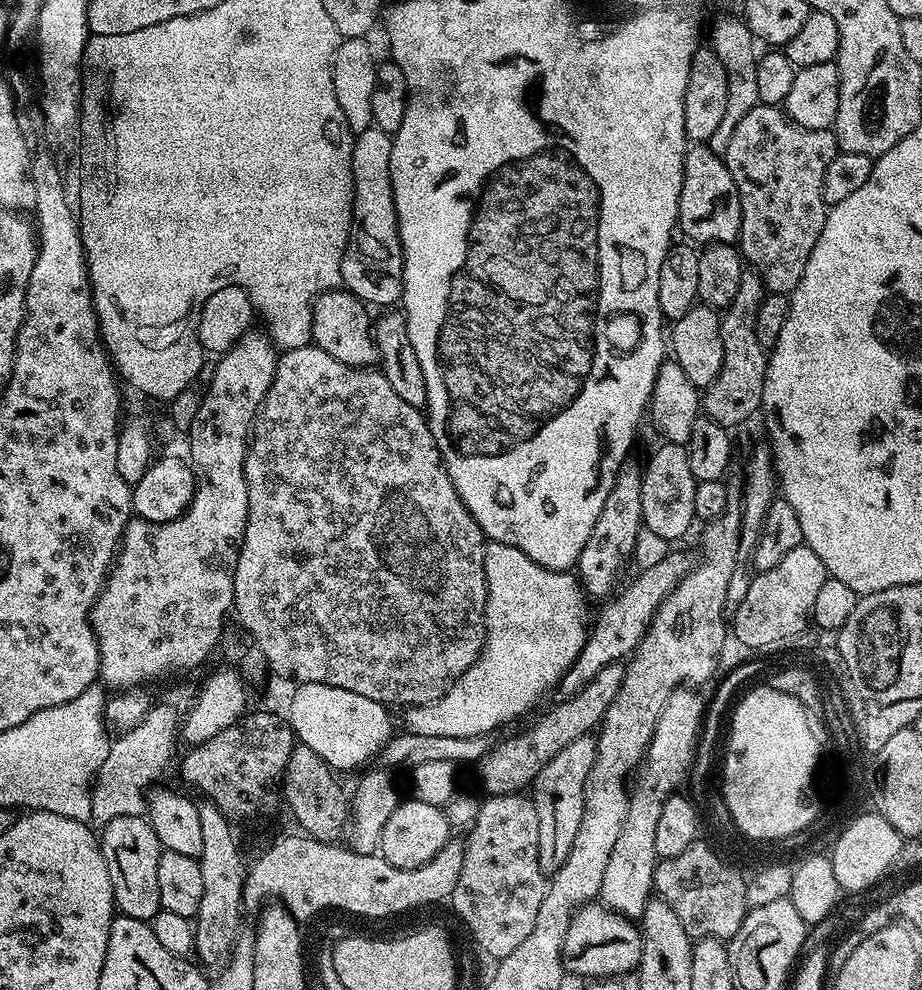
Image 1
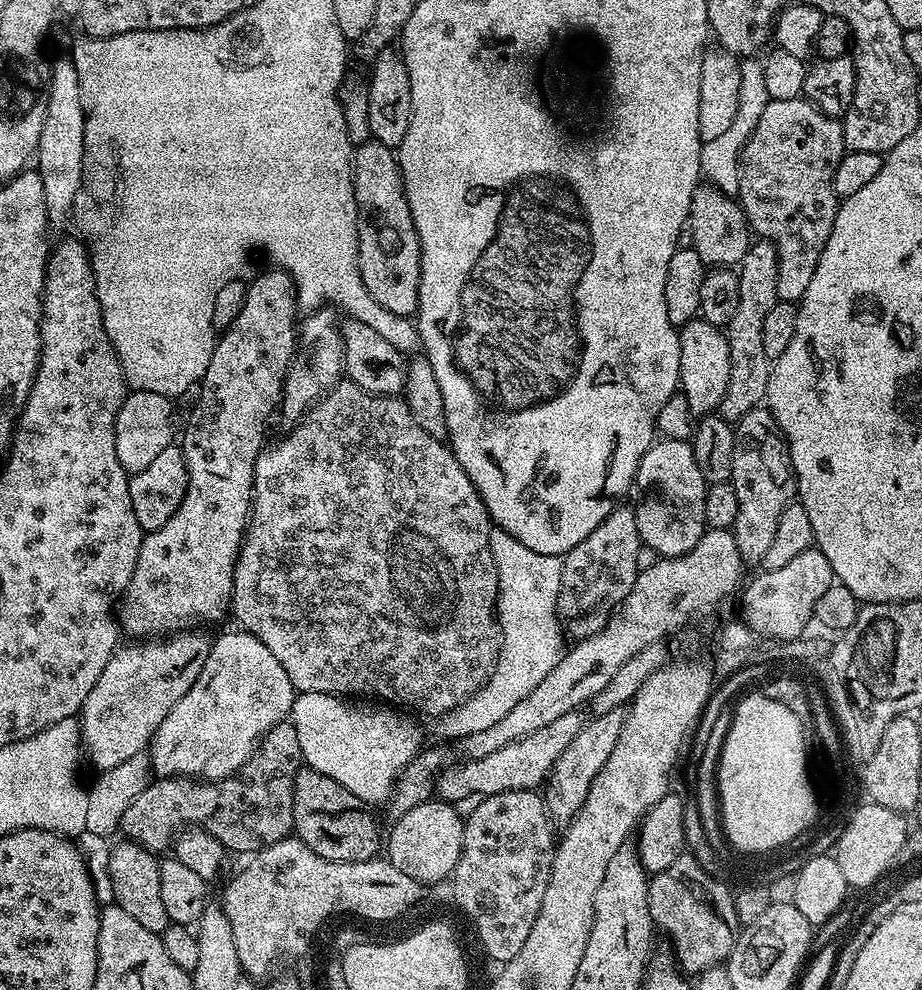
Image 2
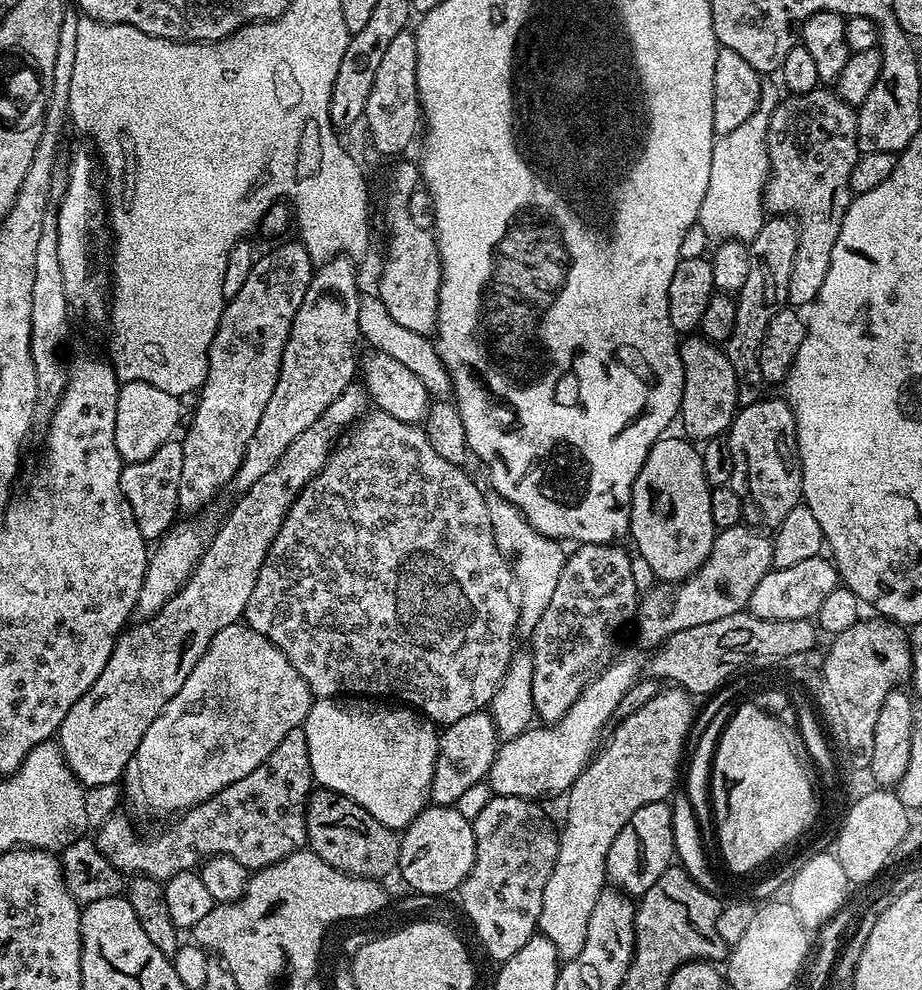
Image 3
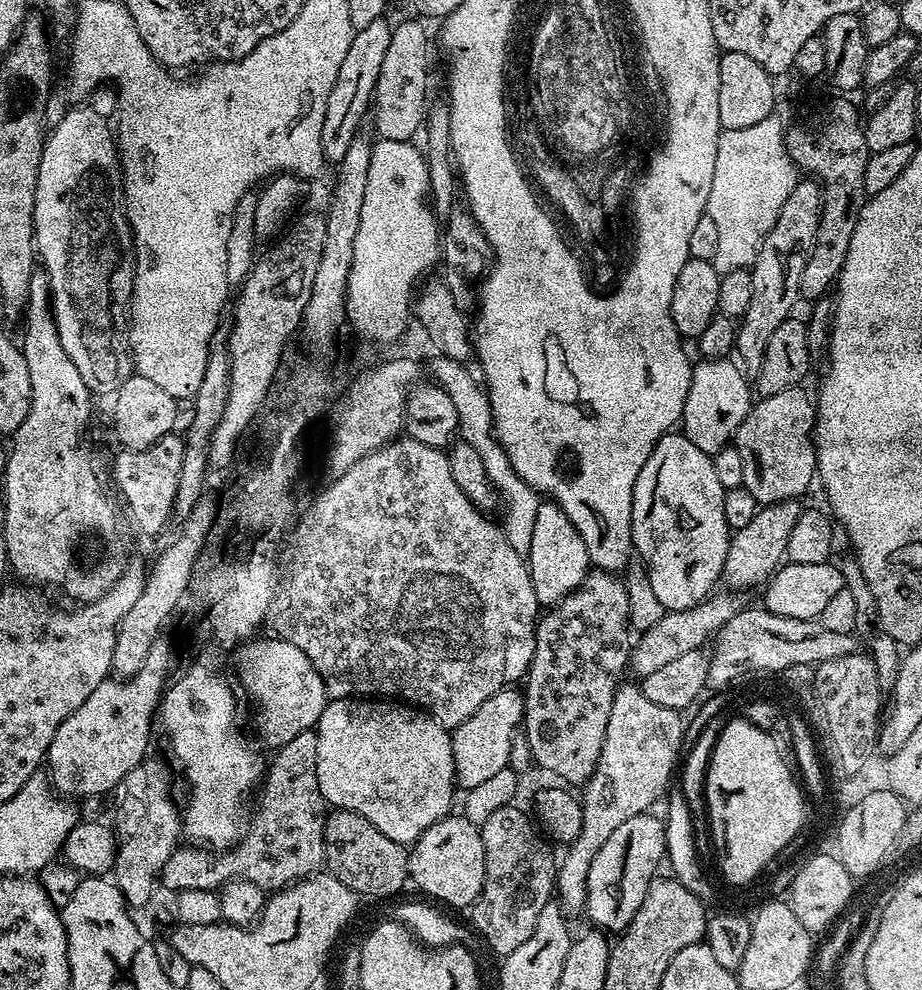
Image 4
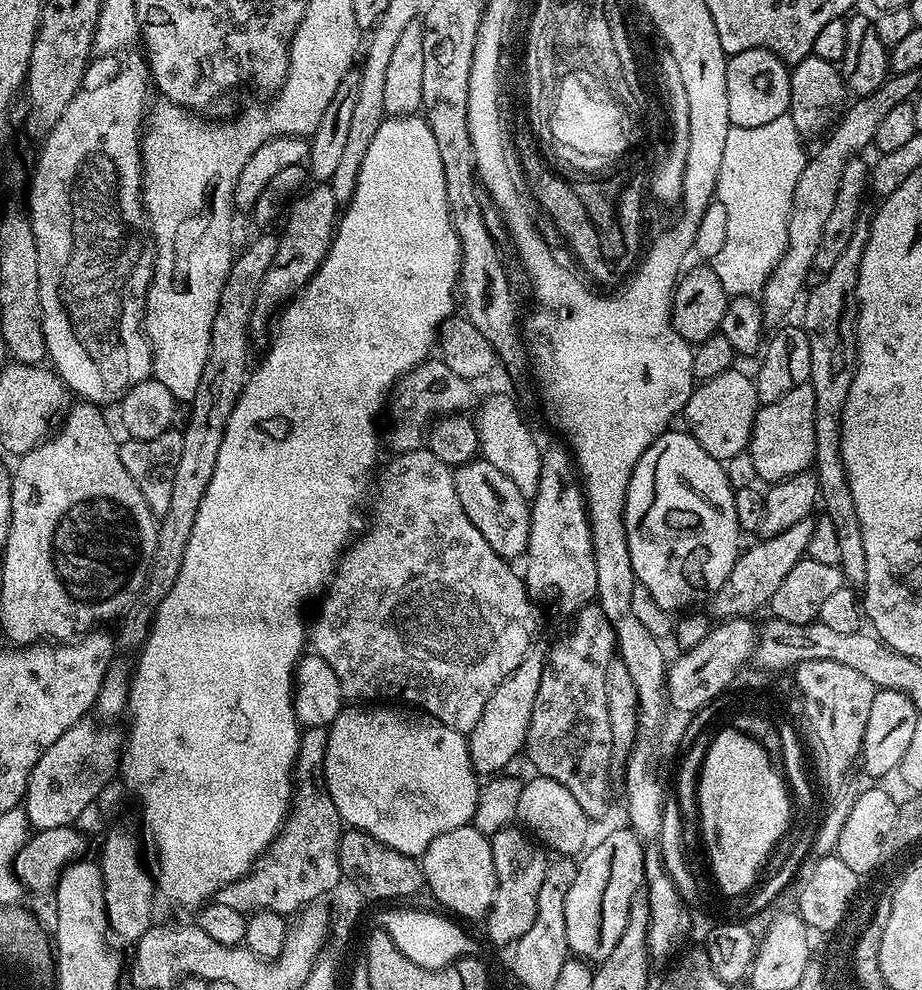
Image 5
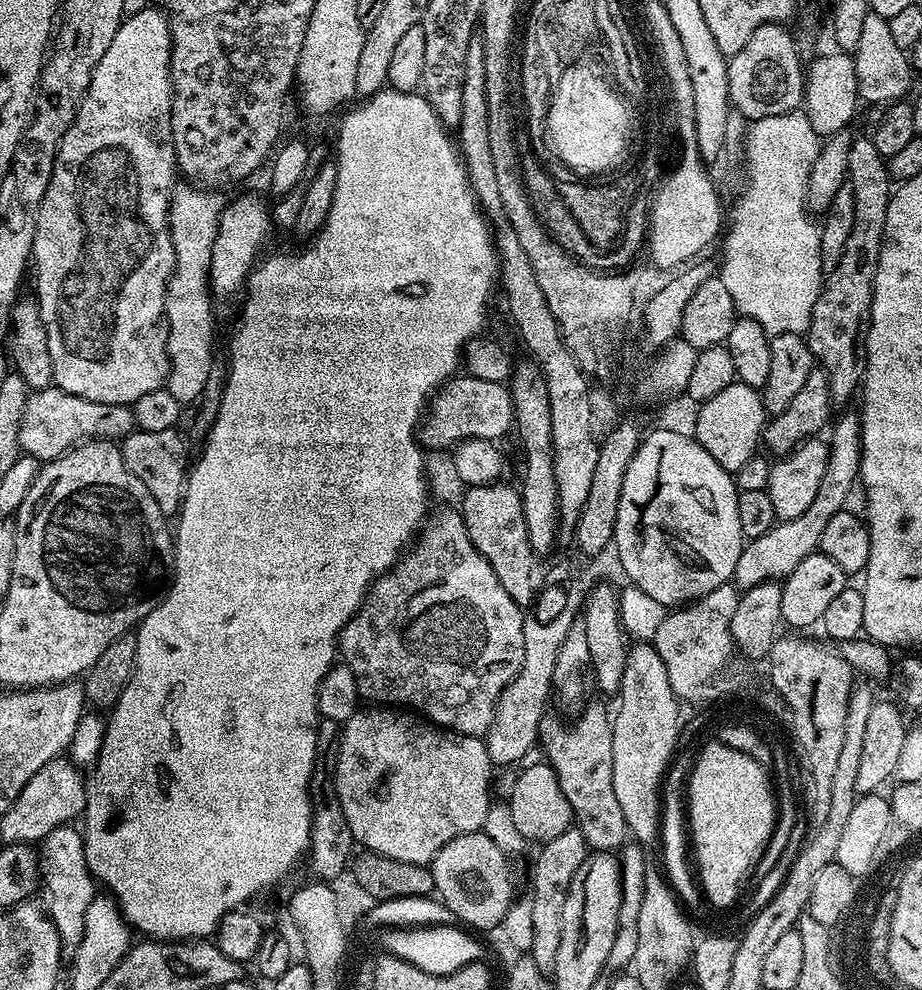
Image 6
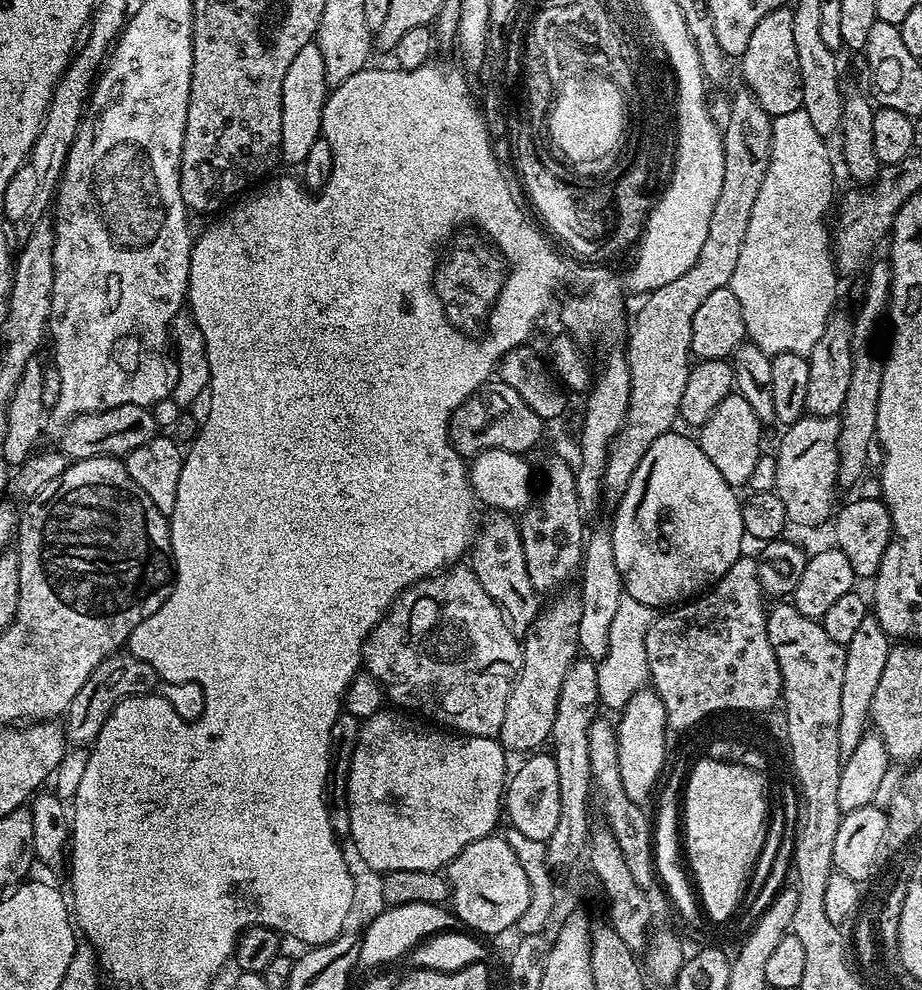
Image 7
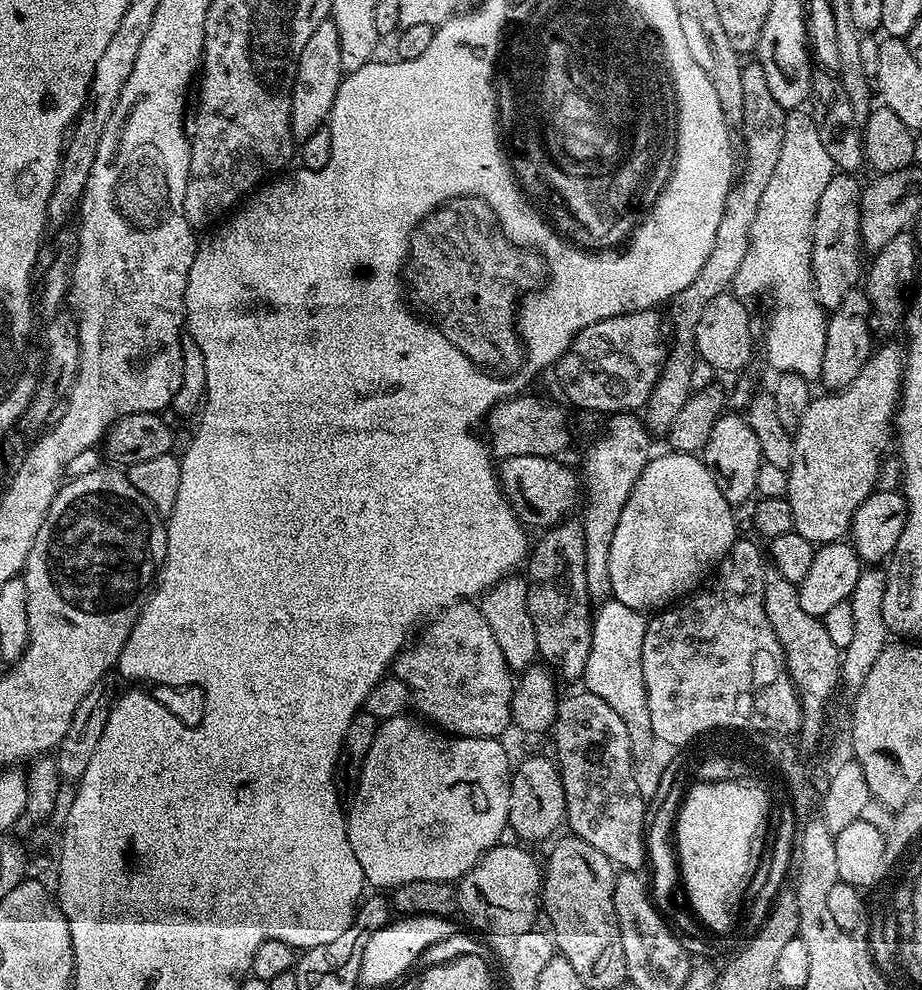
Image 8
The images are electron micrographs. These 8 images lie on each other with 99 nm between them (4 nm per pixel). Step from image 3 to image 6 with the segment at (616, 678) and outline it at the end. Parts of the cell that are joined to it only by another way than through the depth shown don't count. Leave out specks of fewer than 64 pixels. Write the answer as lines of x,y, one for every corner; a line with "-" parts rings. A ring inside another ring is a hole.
844,410
840,417
831,423
832,434
827,437
828,465
826,474
822,474
822,482
818,485
818,494
814,494
814,502
806,506
805,512
798,518
790,518
777,522
766,534
745,543
742,554
738,558
734,584
737,589
747,590
764,583
766,580
783,581
789,576
810,553
820,547
822,530
834,514
845,511
848,495
852,487
857,487
860,479
860,463
862,462
862,442
860,441
860,414
856,410

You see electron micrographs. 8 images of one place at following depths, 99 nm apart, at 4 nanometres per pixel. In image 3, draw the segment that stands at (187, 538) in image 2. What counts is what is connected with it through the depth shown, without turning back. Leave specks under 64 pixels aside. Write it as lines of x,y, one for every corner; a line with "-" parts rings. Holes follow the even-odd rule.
303,243
296,244
280,244
273,252
268,252
264,257
257,259
253,263
252,269
249,270
249,277
242,285
242,290
238,294
229,299
224,306
224,313
218,322
218,330
214,334
214,338
210,342
210,354
208,355
208,377
204,383
204,387
198,393
200,401
196,404
196,413
192,416
192,421
188,424
188,437
183,437
184,457
182,458
182,482
180,483
180,512
196,512
199,508
204,508
216,495
227,489
228,483
232,481
232,475
238,470
238,466
242,464
242,458
246,454
246,442
250,442
250,438
254,435
254,429
258,427
258,422
262,418
262,410
266,410
266,402
270,402
270,394
274,394
274,382
278,382
278,370
282,362
282,350
286,346
286,338
290,334
290,326
294,322
294,314
298,310
298,306
302,306
302,298
306,294
306,286
310,286
312,274
314,271
314,261
310,258
307,248

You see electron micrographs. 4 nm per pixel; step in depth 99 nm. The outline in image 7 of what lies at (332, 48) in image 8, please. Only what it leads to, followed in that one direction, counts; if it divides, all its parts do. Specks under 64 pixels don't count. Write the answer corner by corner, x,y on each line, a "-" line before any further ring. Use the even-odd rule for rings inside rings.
313,42
302,46
290,62
286,70
286,79
282,81
282,146
280,147
280,159
286,165
303,165
306,154
310,154
310,149
314,147
314,142
322,139
322,114
324,104
328,101
330,85
326,78
326,66
322,62
322,50
319,44

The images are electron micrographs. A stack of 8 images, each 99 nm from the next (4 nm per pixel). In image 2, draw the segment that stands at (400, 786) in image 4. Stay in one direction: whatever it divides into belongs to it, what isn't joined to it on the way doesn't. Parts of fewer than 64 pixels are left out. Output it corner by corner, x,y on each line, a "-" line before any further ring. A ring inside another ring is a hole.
321,692
299,693
290,713
290,723
298,730
303,763
346,786
350,794
369,806
391,797
400,773
421,752
425,741
419,722
415,715
396,706

